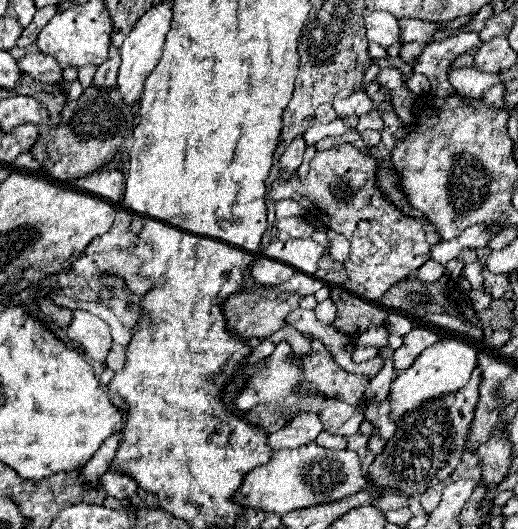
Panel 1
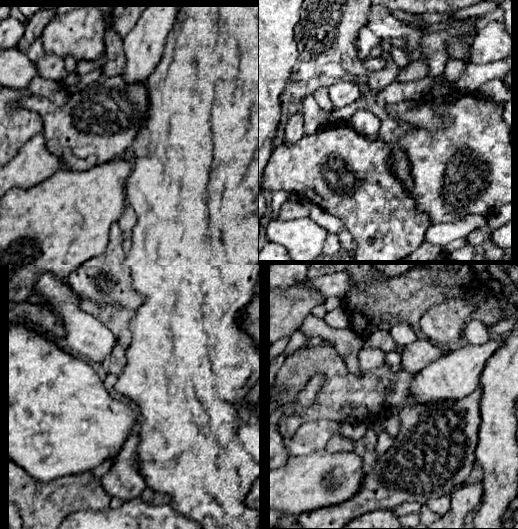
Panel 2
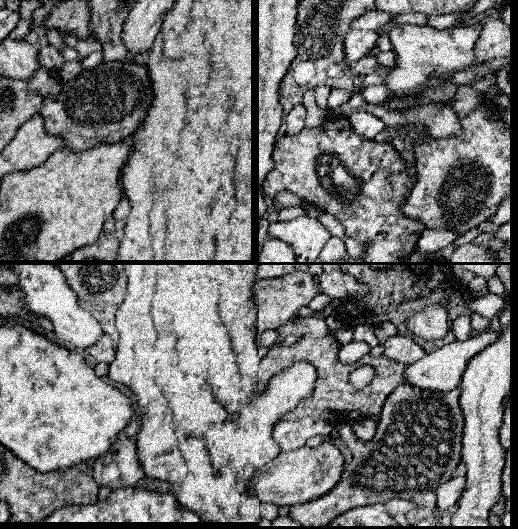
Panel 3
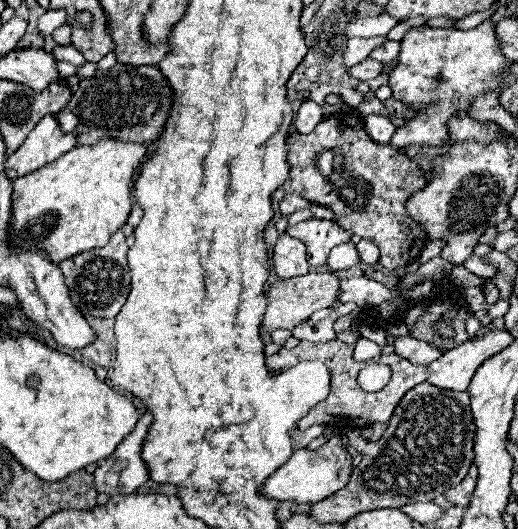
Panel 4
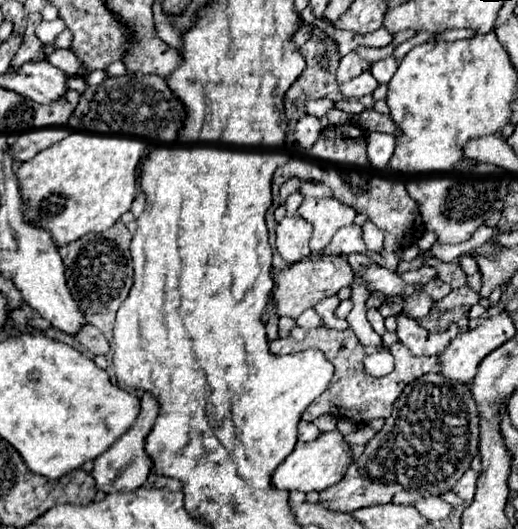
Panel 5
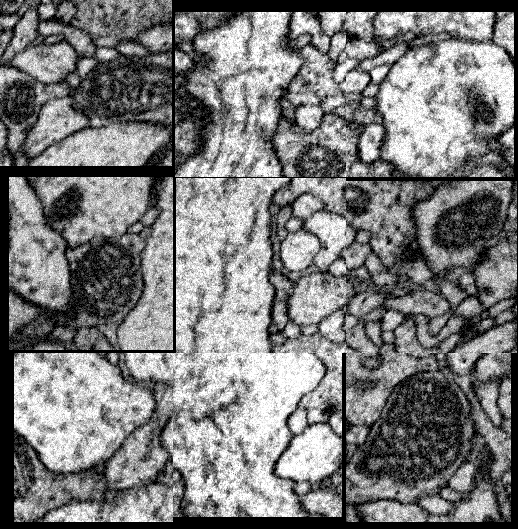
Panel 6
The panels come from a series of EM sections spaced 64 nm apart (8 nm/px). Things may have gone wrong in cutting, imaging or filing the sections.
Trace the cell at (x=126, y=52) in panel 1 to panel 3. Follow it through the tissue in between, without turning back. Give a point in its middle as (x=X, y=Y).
(x=144, y=22)

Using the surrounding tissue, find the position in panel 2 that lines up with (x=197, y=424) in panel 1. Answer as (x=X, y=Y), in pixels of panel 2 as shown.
(x=201, y=433)

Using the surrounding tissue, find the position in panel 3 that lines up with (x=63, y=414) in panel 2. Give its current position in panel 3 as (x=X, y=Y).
(x=55, y=407)

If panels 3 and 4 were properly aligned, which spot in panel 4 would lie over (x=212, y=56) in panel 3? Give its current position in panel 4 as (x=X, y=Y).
(x=220, y=61)

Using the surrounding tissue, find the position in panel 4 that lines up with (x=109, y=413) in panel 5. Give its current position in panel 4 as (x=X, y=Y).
(x=109, y=418)

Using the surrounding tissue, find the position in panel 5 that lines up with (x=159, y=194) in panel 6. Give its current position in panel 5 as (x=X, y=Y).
(x=152, y=181)

